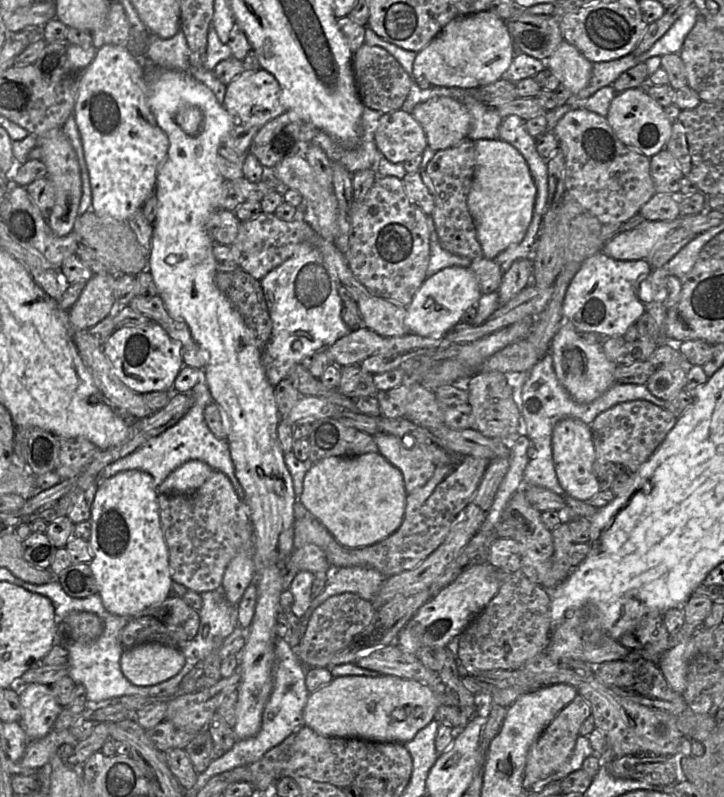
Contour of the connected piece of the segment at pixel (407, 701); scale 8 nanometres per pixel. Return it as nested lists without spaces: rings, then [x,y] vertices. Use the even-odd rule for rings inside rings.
[[[385,674],[378,677],[341,676],[334,677],[328,685],[310,693],[304,708],[303,720],[305,726],[321,736],[405,744],[435,719],[438,705],[437,693],[418,681]]]

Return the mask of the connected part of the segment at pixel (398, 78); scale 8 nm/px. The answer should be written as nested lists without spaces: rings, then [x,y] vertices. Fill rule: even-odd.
[[[364,43],[354,53],[352,67],[358,94],[365,107],[383,114],[401,110],[415,79],[388,51]]]

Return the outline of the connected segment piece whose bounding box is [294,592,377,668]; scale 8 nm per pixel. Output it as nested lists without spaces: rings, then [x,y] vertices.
[[[342,593],[328,598],[310,616],[305,632],[294,652],[305,667],[329,667],[329,659],[347,647],[374,620],[377,607],[353,594]]]

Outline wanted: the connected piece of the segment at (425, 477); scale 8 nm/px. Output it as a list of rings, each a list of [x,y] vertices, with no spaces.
[[[378,432],[373,435],[379,452],[402,473],[406,493],[412,493],[427,483],[436,465],[418,446],[406,448],[394,435]]]

